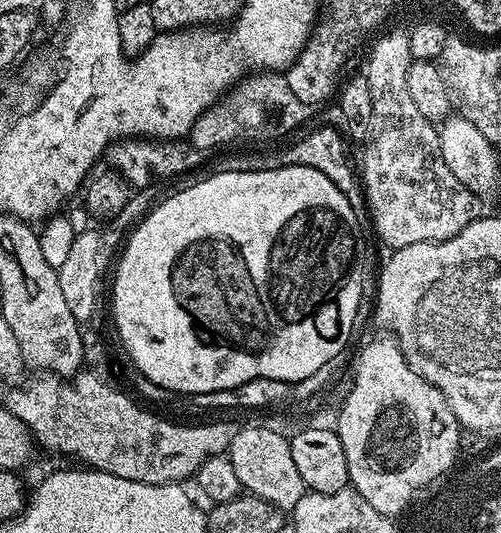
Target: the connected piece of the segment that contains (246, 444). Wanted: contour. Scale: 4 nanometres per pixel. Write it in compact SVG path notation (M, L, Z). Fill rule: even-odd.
M246 427L231 436L228 456L236 477L251 495L272 502L283 511L292 511L306 492L300 471L293 462L289 438L274 429Z

